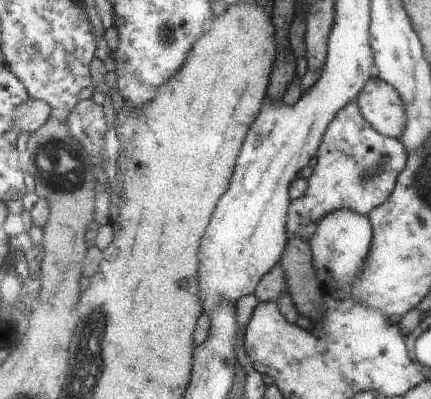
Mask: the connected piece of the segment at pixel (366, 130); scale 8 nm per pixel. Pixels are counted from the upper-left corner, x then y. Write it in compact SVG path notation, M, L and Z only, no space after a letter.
M356 101L334 118L330 134L325 134L313 164L313 173L307 178L306 192L290 205L289 233L309 240L317 232L318 225L326 214L346 209L358 214L369 215L386 201L393 192L397 178L405 170L406 148L374 130L362 116Z

